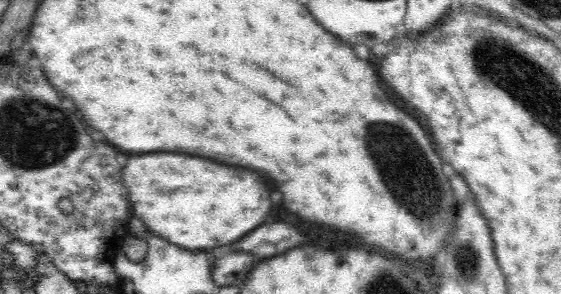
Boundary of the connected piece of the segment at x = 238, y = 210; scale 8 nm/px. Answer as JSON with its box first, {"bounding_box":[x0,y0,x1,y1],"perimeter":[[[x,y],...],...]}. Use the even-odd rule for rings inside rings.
{"bounding_box":[122,152,272,250],"perimeter":[[[152,152],[132,156],[126,168],[122,170],[122,179],[129,194],[132,215],[140,219],[151,233],[186,249],[206,250],[230,244],[232,240],[238,240],[240,236],[260,226],[272,210],[270,186],[264,182],[264,178],[260,178],[260,174],[236,166],[218,164],[214,160],[198,156],[184,156],[174,152]]]}

